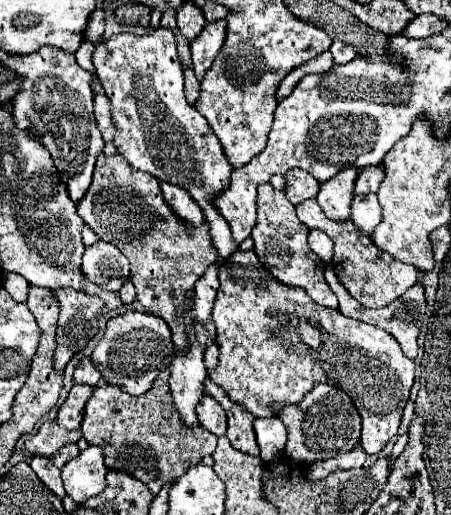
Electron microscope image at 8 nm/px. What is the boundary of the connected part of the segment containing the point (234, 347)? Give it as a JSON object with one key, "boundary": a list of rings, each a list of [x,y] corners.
{"boundary":[[[237,250],[231,258],[227,258],[219,268],[219,280],[221,286],[213,306],[213,320],[217,326],[217,344],[221,348],[221,356],[211,380],[219,384],[233,402],[239,402],[257,418],[277,416],[283,406],[299,402],[315,382],[333,384],[347,392],[357,406],[363,422],[359,440],[361,448],[367,454],[381,452],[399,430],[403,408],[413,386],[415,364],[401,352],[399,342],[377,326],[345,318],[339,314],[339,310],[315,304],[301,288],[291,288],[277,282],[259,264],[253,250]]]}

